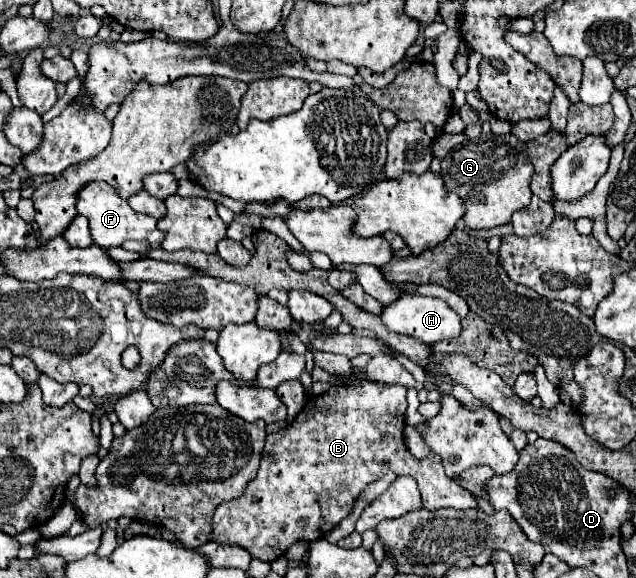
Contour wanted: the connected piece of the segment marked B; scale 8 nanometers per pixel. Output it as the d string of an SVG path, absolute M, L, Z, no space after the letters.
M358 383L352 387L330 389L324 395L314 395L306 401L298 417L282 431L270 433L266 437L264 455L260 459L258 475L248 483L244 495L234 501L222 503L212 517L212 539L220 545L238 545L248 549L252 559L268 561L282 557L290 545L298 541L316 541L332 531L352 509L360 491L386 475L388 471L396 475L412 475L416 479L422 509L438 511L440 507L452 509L472 509L476 499L470 491L462 489L456 479L450 479L444 473L438 455L428 459L416 459L404 447L404 413L406 413L406 387L400 385L382 385L382 383Z

